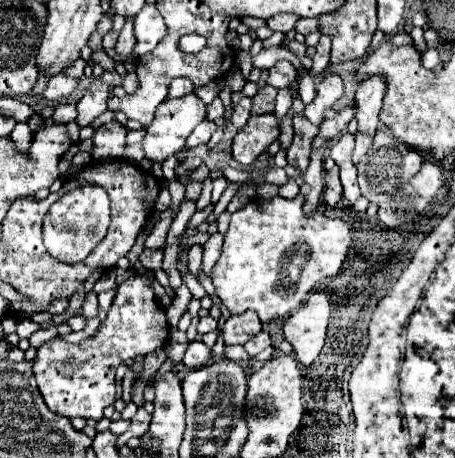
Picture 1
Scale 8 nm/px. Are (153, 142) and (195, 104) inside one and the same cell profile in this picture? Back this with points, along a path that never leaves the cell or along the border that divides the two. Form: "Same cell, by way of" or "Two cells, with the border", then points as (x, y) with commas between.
Same cell, by way of (154, 143)

